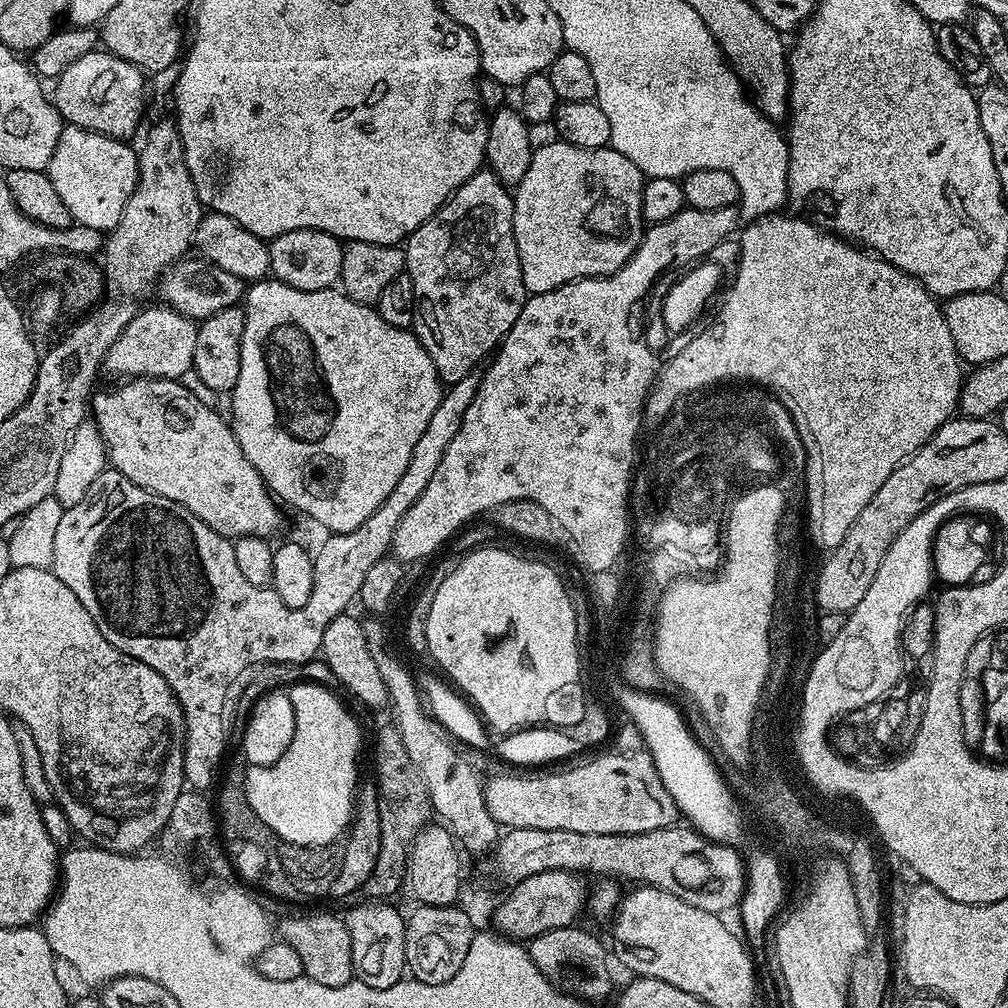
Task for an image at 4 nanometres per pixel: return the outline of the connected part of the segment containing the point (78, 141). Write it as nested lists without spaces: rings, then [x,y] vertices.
[[[65,126],[58,138],[58,146],[54,146],[54,154],[46,169],[50,182],[54,182],[54,190],[58,190],[62,202],[70,210],[73,221],[82,226],[94,226],[94,230],[107,233],[122,218],[122,210],[126,210],[126,202],[130,202],[130,194],[136,189],[136,179],[140,176],[140,161],[131,143],[115,136],[103,136],[85,128]]]

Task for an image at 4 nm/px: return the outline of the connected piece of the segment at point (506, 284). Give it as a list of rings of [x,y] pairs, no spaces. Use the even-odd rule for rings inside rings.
[[[490,170],[478,171],[457,192],[452,193],[451,198],[425,224],[418,226],[418,230],[414,230],[414,234],[409,236],[403,245],[404,267],[410,278],[410,282],[414,282],[414,298],[416,299],[414,331],[416,337],[422,342],[426,354],[430,354],[430,362],[434,362],[436,372],[440,375],[440,379],[445,385],[458,382],[462,378],[469,376],[471,372],[477,371],[485,363],[486,358],[491,357],[495,353],[500,341],[504,339],[504,336],[510,330],[510,326],[514,326],[518,314],[522,314],[522,306],[529,298],[529,290],[522,282],[522,266],[518,258],[518,246],[514,242],[513,199],[513,193],[509,191],[506,185],[493,172]]]

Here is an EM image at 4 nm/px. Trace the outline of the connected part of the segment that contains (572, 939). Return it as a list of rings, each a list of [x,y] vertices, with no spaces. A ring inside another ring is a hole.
[[[581,926],[559,928],[538,934],[527,941],[528,956],[542,970],[542,974],[562,992],[576,996],[585,1002],[604,1000],[612,992],[612,972],[608,969],[610,952],[604,949],[604,944],[592,932],[587,932]]]

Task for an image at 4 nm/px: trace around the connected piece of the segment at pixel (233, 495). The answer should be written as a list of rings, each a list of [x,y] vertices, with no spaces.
[[[129,379],[109,392],[97,391],[90,401],[90,412],[100,429],[104,445],[108,448],[111,467],[122,473],[130,482],[142,486],[159,496],[186,506],[210,530],[219,536],[263,536],[272,538],[280,528],[280,512],[277,501],[267,484],[250,466],[242,446],[238,446],[231,423],[221,413],[210,410],[206,402],[198,402],[194,394],[179,379]]]

